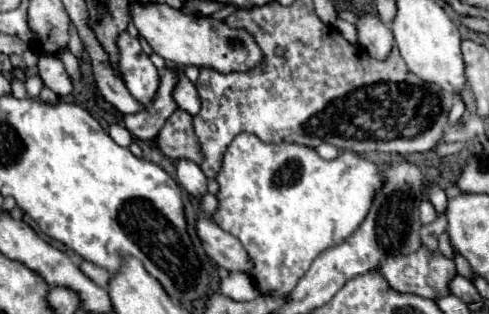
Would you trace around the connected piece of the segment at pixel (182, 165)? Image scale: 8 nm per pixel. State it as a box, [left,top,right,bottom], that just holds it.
[177,161,207,201]

